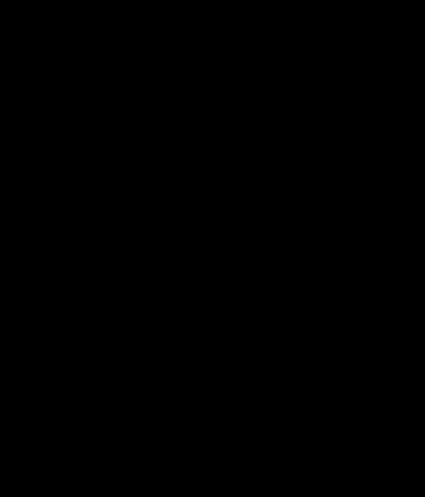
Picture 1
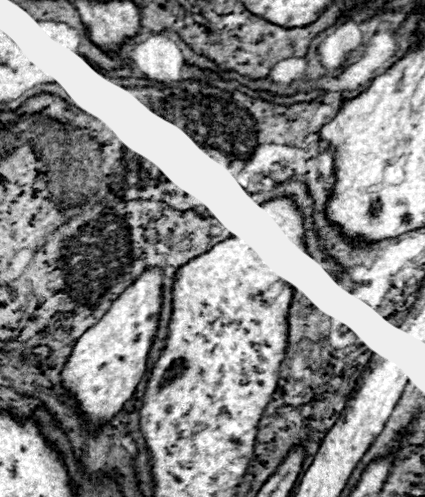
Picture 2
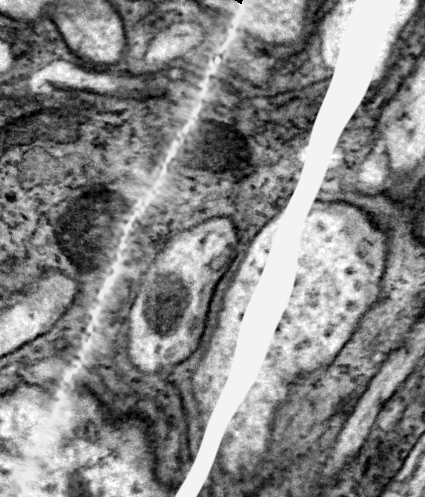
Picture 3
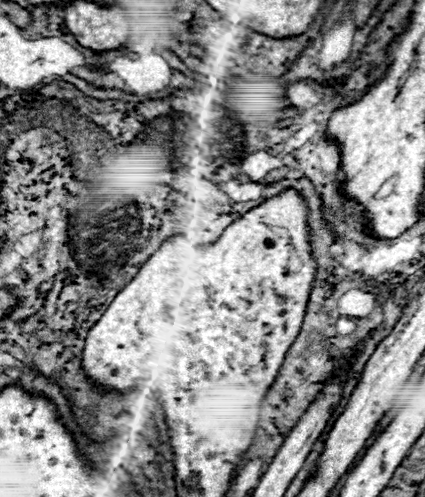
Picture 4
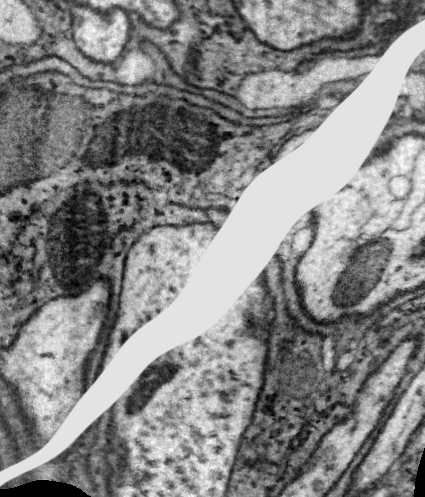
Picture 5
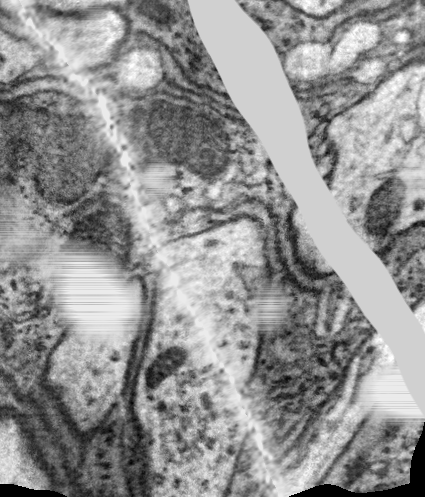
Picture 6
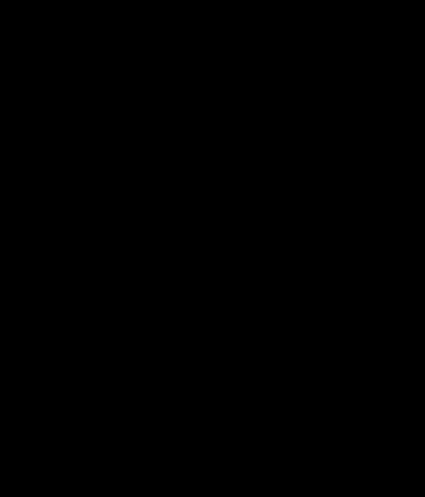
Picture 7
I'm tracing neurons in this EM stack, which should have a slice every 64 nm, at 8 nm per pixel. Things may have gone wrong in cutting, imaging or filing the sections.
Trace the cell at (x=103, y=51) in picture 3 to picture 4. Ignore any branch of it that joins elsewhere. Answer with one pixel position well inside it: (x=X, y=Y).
(x=101, y=30)

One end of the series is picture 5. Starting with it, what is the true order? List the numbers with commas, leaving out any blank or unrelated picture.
5, 6, 2, 4, 3

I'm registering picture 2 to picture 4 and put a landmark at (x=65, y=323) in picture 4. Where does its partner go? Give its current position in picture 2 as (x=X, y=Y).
(x=56, y=335)

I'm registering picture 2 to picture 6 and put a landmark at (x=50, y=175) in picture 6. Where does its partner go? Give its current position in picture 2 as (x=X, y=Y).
(x=43, y=199)

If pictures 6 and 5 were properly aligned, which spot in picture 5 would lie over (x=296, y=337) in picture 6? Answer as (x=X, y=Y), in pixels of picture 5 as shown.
(x=307, y=367)

